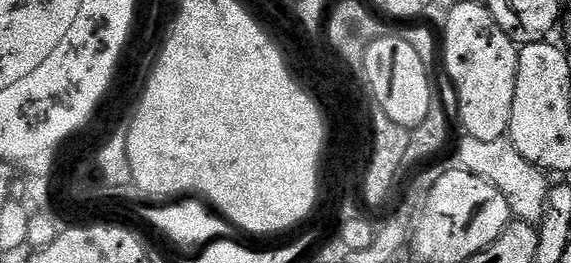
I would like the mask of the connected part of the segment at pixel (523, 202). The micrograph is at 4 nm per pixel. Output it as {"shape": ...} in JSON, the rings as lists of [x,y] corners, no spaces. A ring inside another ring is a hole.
{"shape":[[[463,135],[461,139],[458,144],[457,167],[463,172],[476,174],[484,178],[484,182],[496,186],[496,190],[504,194],[511,217],[515,221],[535,226],[541,224],[544,206],[548,202],[548,194],[552,187],[551,181],[546,181],[547,173],[528,162],[528,158],[524,158],[524,154],[520,154],[520,150],[516,150],[516,146],[512,146],[508,138],[496,142],[480,142],[480,138]]]}

